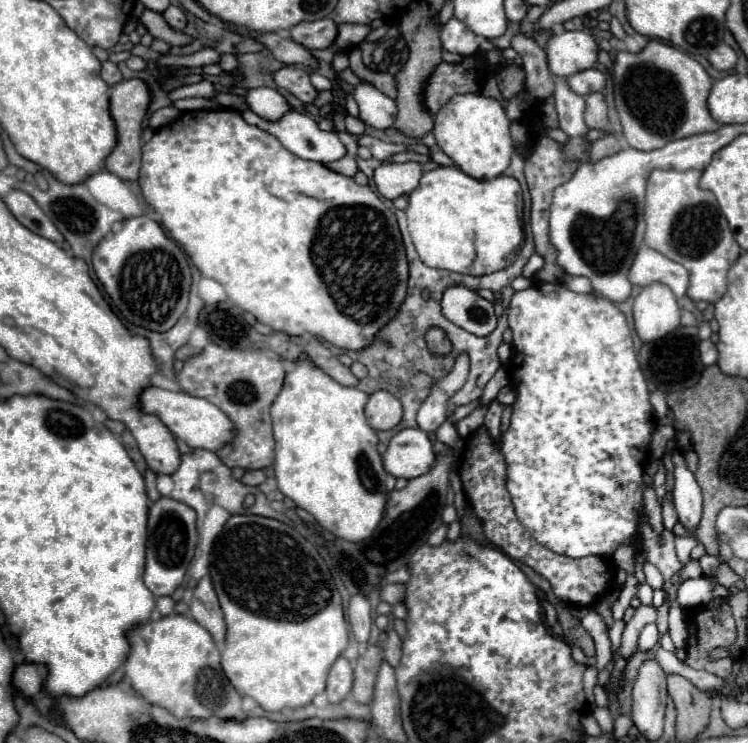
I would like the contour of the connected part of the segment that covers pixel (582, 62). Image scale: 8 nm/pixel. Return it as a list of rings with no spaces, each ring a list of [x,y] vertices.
[[[561,31],[551,35],[545,45],[549,71],[555,77],[569,77],[591,69],[597,61],[597,51],[599,47],[587,31]]]

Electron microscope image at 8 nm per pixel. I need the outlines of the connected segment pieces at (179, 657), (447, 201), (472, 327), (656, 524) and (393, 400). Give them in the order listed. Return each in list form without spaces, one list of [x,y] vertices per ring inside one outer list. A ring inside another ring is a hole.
[[[175,613],[159,621],[147,621],[127,631],[127,641],[131,651],[125,661],[125,677],[149,703],[165,707],[175,717],[245,717],[241,711],[241,695],[219,669],[221,657],[217,645],[195,619]]]
[[[437,167],[421,177],[405,209],[413,245],[425,265],[465,275],[487,275],[513,263],[523,243],[517,213],[521,186],[513,177],[477,181],[457,167]]]
[[[449,285],[443,291],[441,313],[457,327],[479,337],[489,335],[497,327],[493,305],[463,285]]]
[[[645,487],[643,489],[643,513],[649,519],[651,529],[661,535],[663,533],[663,517],[661,517],[661,503],[657,501],[657,495],[653,491],[653,487]]]
[[[375,391],[369,397],[365,415],[367,415],[369,425],[375,431],[385,431],[385,429],[393,429],[399,425],[403,417],[403,409],[401,409],[399,399],[391,395],[389,391]]]

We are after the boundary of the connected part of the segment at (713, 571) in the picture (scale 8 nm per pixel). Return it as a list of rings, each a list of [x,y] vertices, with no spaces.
[[[703,555],[703,557],[699,559],[699,563],[701,563],[701,569],[703,569],[703,575],[715,581],[715,579],[717,579],[717,573],[719,573],[719,565],[721,565],[721,561],[719,561],[717,557]]]

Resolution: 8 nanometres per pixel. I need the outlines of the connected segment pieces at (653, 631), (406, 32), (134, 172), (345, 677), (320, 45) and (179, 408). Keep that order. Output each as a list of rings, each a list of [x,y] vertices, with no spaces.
[[[655,623],[645,625],[643,631],[641,631],[641,637],[639,637],[639,649],[649,651],[649,649],[653,649],[657,643],[659,643],[659,631],[657,631],[657,625],[655,625]]]
[[[413,1],[403,17],[401,17],[401,33],[407,41],[409,47],[409,59],[403,65],[403,69],[397,73],[397,107],[399,107],[399,115],[395,121],[395,129],[413,135],[413,137],[423,137],[425,133],[429,133],[433,129],[433,119],[427,113],[427,109],[423,107],[423,97],[421,97],[421,89],[425,87],[427,77],[431,75],[431,71],[435,69],[437,63],[441,63],[441,41],[439,41],[439,13],[433,11],[429,7],[427,1]]]
[[[127,79],[121,81],[119,85],[111,87],[111,115],[117,125],[117,145],[111,151],[111,155],[105,161],[107,171],[115,173],[117,177],[125,181],[135,181],[139,177],[139,167],[141,167],[141,123],[147,115],[151,103],[151,91],[143,79]]]
[[[339,657],[329,671],[327,679],[327,699],[329,703],[341,703],[351,693],[353,685],[353,667],[345,657]]]
[[[319,19],[311,23],[299,23],[291,29],[291,39],[307,49],[327,49],[335,43],[337,25],[331,19]]]
[[[147,387],[141,393],[141,409],[145,413],[155,413],[159,419],[171,429],[171,433],[185,441],[193,449],[207,449],[207,451],[219,451],[223,445],[231,443],[235,439],[235,425],[233,421],[211,401],[193,397],[189,393],[173,393],[159,387]]]

